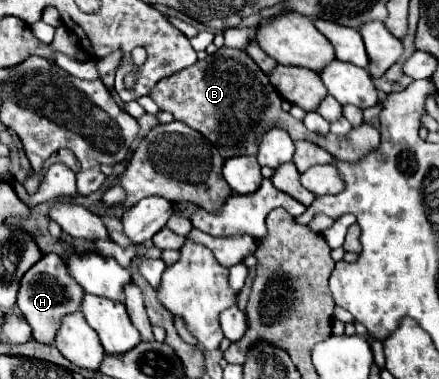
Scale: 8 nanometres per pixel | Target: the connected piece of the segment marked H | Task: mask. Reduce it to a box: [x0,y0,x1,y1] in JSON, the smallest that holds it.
[17,254,85,344]

